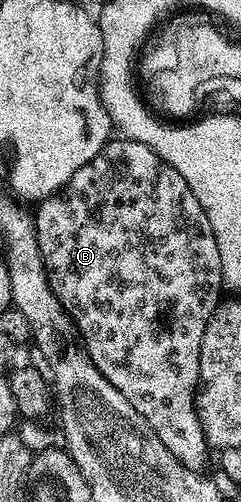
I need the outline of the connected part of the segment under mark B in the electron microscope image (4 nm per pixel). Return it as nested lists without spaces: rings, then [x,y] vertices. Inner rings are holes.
[[[127,139],[109,140],[107,145],[86,163],[86,167],[78,167],[58,193],[44,198],[34,209],[34,224],[36,227],[36,238],[38,239],[38,251],[44,264],[44,270],[48,276],[48,285],[51,287],[58,303],[64,308],[64,312],[72,319],[73,326],[82,342],[82,348],[88,358],[94,363],[94,367],[118,391],[146,423],[170,447],[170,455],[178,459],[187,469],[203,470],[204,460],[210,454],[210,446],[204,437],[200,426],[200,420],[196,414],[196,391],[200,384],[200,352],[202,351],[202,335],[206,331],[206,323],[212,318],[212,312],[222,300],[220,289],[224,285],[222,275],[222,259],[218,255],[218,239],[214,239],[214,230],[210,228],[210,219],[206,219],[206,211],[198,199],[194,199],[194,191],[186,187],[186,179],[178,175],[166,159],[162,159],[146,143],[129,141]]]

